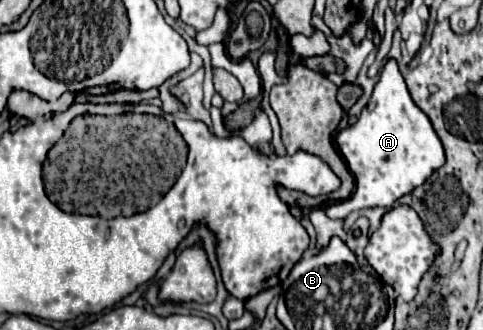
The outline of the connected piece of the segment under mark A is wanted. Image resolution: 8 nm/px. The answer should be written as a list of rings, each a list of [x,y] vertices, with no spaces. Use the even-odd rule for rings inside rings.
[[[395,58],[385,62],[369,104],[351,128],[337,134],[337,144],[355,176],[355,192],[349,200],[327,206],[329,218],[345,218],[353,210],[371,206],[391,208],[395,200],[423,184],[445,162],[441,140],[429,118],[411,100]]]

